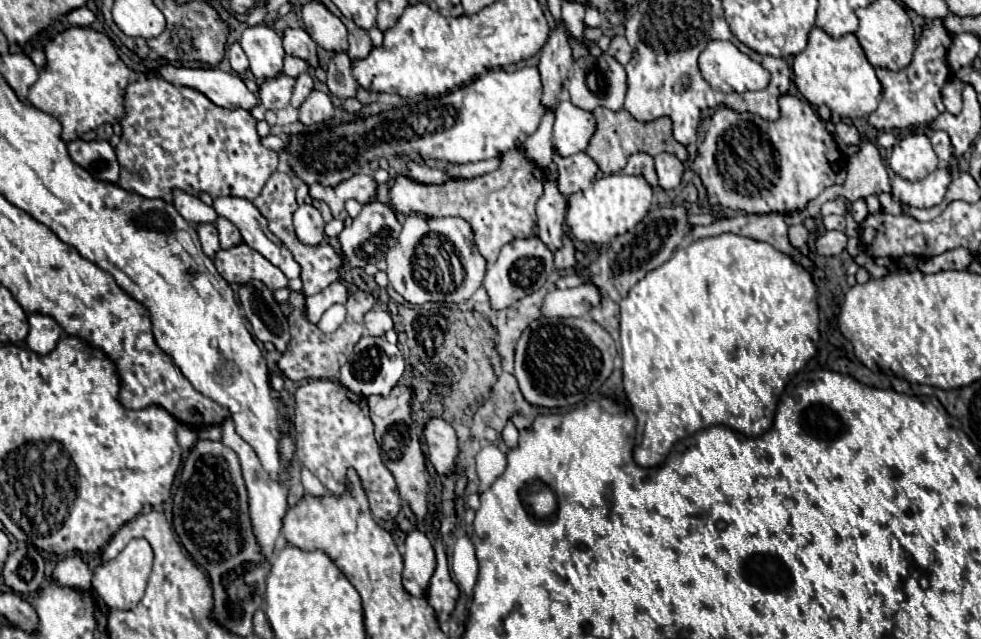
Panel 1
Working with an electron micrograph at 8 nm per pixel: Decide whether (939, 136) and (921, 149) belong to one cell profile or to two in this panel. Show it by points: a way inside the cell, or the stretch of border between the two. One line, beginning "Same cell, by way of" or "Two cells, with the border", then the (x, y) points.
Two cells, with the border (929, 137), (932, 147), (936, 152), (936, 155), (938, 155), (943, 164)

